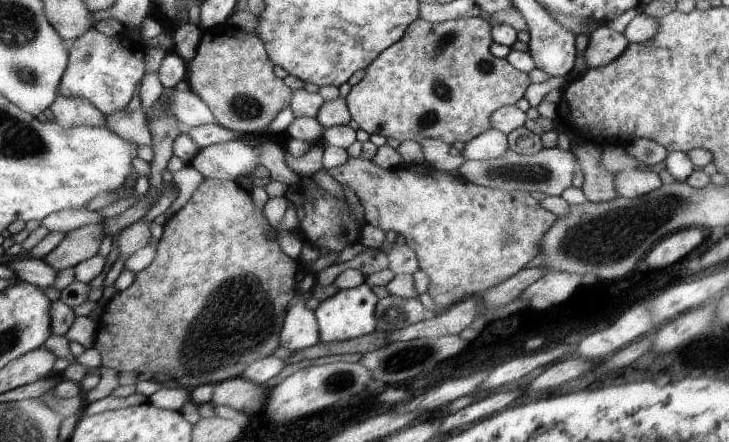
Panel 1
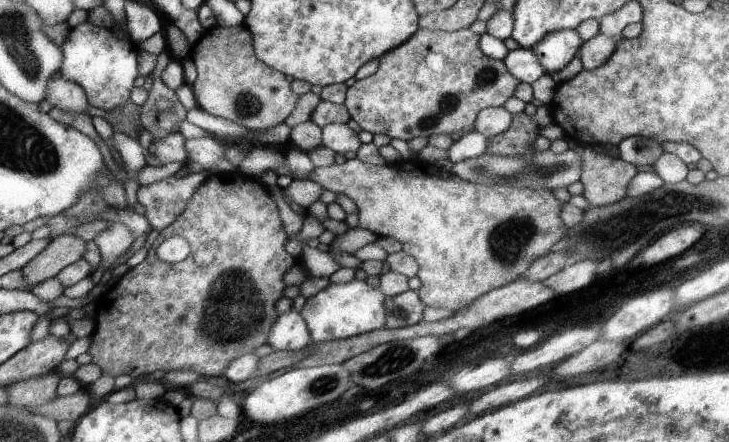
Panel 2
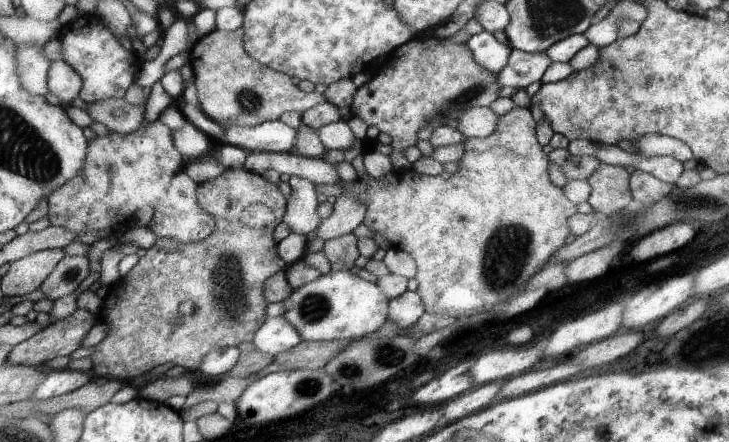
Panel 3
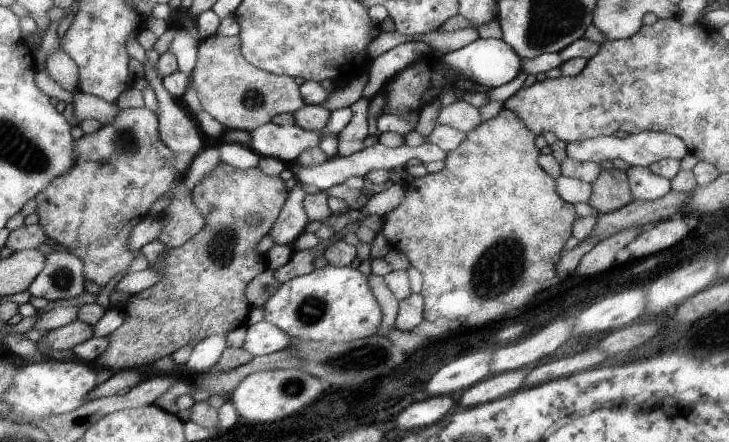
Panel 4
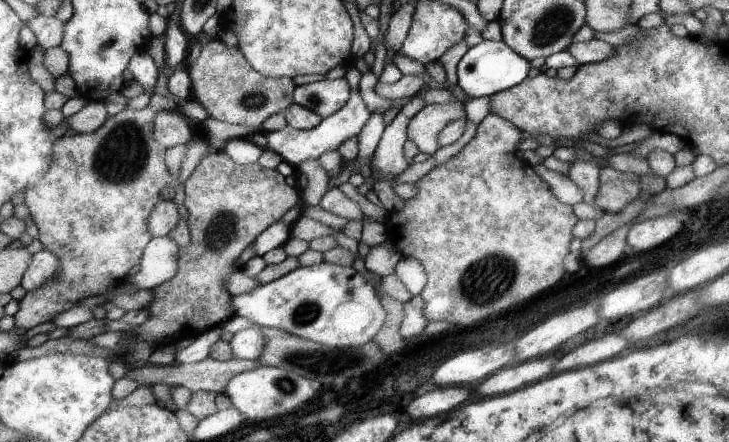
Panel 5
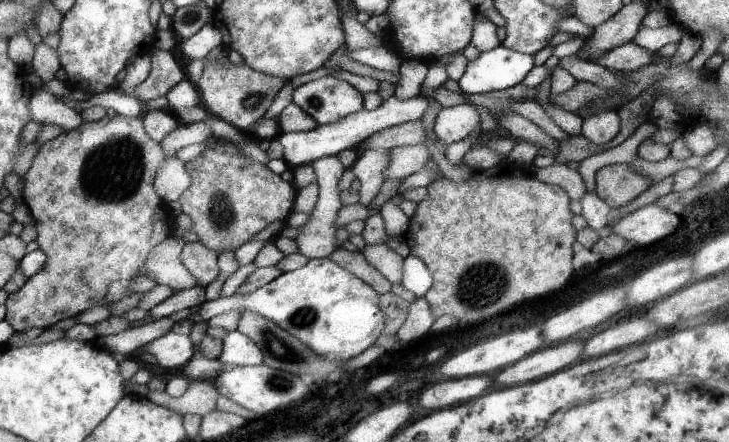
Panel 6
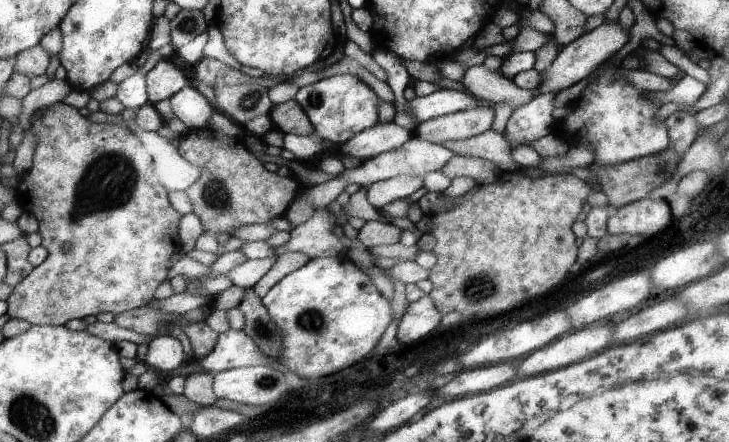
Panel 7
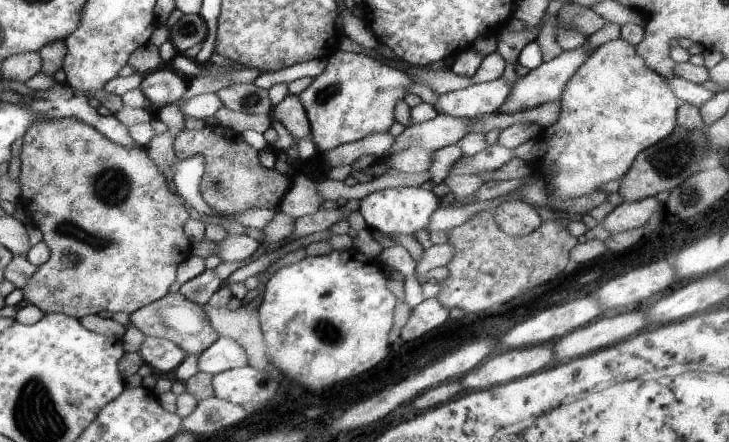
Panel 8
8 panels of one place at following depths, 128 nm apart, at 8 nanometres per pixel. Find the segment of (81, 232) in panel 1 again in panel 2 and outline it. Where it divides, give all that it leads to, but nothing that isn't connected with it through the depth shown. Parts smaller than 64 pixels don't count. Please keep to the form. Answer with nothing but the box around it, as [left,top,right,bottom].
[22,234,86,287]

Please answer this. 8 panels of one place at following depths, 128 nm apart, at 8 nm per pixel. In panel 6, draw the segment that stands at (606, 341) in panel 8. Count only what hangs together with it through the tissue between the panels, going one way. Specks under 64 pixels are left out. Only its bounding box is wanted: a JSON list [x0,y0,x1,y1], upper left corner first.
[494,342,582,388]

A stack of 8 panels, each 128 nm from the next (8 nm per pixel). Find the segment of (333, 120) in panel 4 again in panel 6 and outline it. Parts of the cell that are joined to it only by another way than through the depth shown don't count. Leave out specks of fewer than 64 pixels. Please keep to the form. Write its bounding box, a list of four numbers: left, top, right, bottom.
[275,93,430,169]

